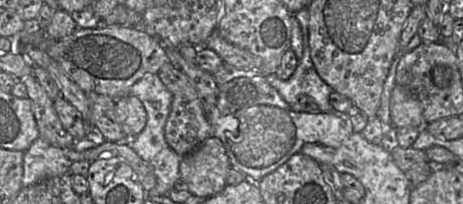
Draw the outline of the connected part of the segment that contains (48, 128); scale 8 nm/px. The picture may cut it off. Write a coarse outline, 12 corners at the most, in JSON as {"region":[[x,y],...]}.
{"region":[[32,74],[27,89],[39,135],[61,149],[75,138],[64,129],[53,100]]}

